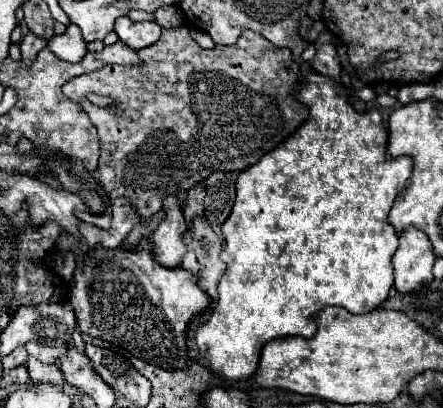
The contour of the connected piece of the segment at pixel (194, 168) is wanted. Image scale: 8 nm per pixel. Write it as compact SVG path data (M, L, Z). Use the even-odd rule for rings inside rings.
M180 26L180 28L170 28L170 30L162 30L162 36L160 40L154 44L154 46L146 46L142 50L138 50L138 56L140 56L140 64L136 66L120 66L120 64L108 64L96 72L90 72L90 74L82 74L82 76L76 76L72 78L70 82L64 84L64 94L78 102L82 106L82 110L88 114L88 118L92 120L92 124L98 128L98 136L100 136L100 160L98 160L98 172L100 172L100 182L102 186L106 186L106 192L110 194L110 200L112 200L112 226L108 228L108 232L98 232L96 226L82 226L80 232L82 236L86 238L86 242L90 246L94 244L100 244L104 248L116 248L124 238L126 234L132 230L134 224L138 222L144 222L148 220L154 212L158 212L164 204L164 198L168 196L178 196L182 192L188 192L192 186L196 186L198 182L202 182L204 178L208 178L210 174L214 172L240 172L252 164L256 164L264 154L272 152L276 146L280 146L286 138L290 138L308 118L308 106L302 104L298 98L296 98L296 92L302 84L302 78L300 78L300 66L292 60L292 54L290 50L286 48L278 48L274 46L272 42L268 42L262 34L254 32L254 30L244 30L238 38L236 44L232 46L216 46L212 50L204 50L202 46L198 46L190 34L188 34L188 28L186 26ZM86 94L98 94L98 96L108 96L112 100L112 106L110 108L100 108L96 104L92 104Z

